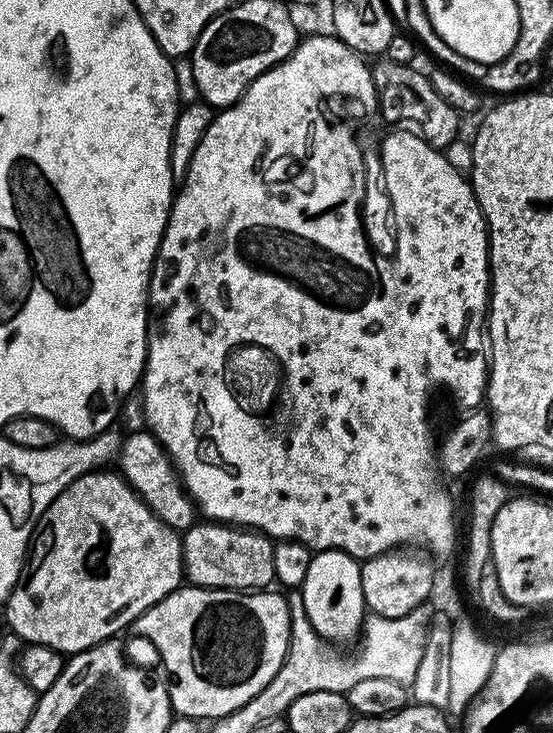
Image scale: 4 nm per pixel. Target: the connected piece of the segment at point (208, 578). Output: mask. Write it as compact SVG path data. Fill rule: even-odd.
M198 522L181 537L185 579L191 587L261 591L274 581L273 541L263 533L215 522Z

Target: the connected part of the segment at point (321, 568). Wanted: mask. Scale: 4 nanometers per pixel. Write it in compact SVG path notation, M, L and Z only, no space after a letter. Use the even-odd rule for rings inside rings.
M316 552L310 562L310 571L306 573L304 587L299 589L298 595L304 600L310 626L330 645L343 646L347 640L355 641L361 635L366 609L360 565L361 561L345 552Z

